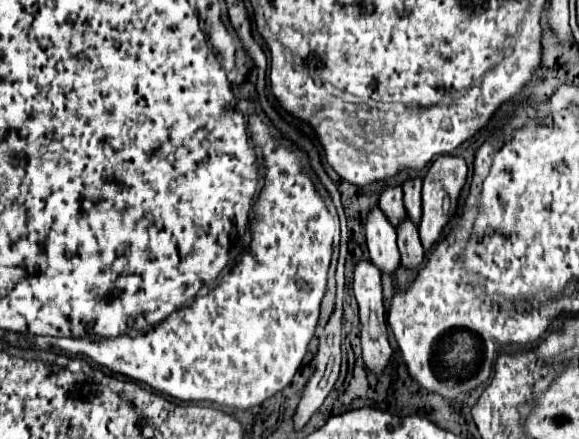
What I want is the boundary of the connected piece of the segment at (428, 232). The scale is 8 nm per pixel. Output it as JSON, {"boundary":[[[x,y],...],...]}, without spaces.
{"boundary":[[[440,156],[436,162],[430,164],[426,176],[424,176],[424,188],[422,188],[422,220],[420,220],[420,240],[424,250],[428,250],[438,238],[442,228],[446,226],[446,222],[450,220],[454,208],[456,208],[456,200],[460,196],[462,186],[466,184],[466,176],[468,176],[468,168],[464,158],[458,156]]]}

